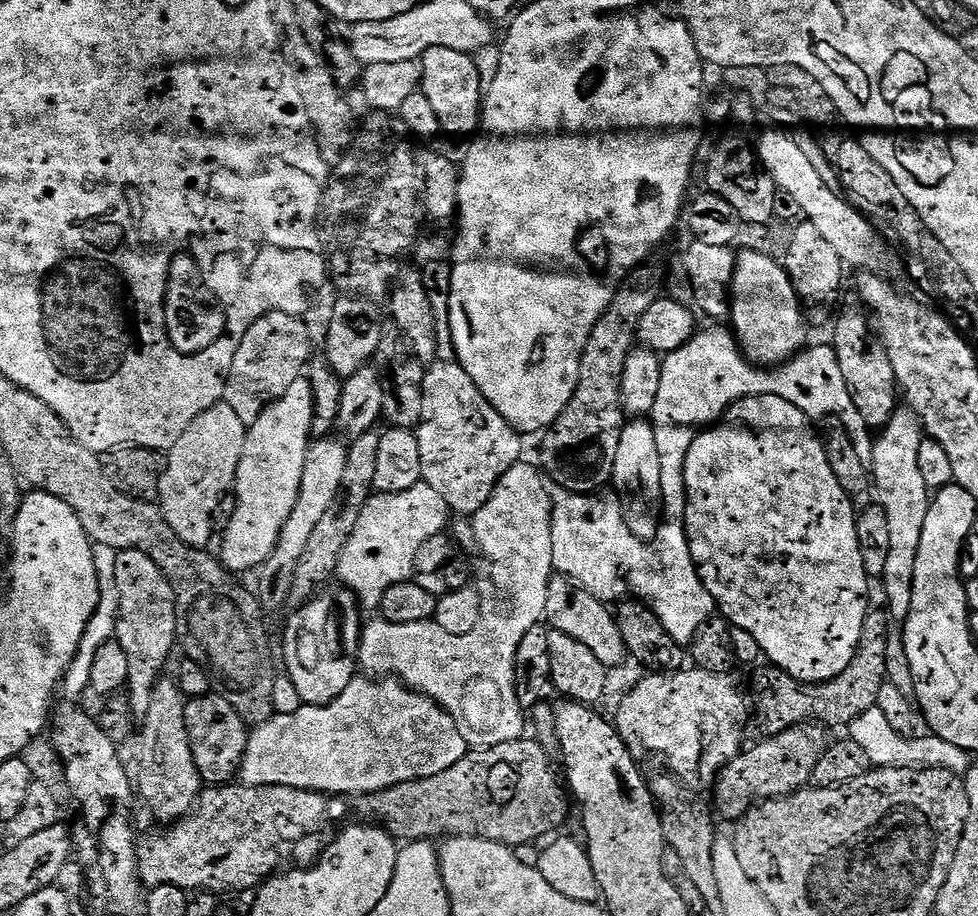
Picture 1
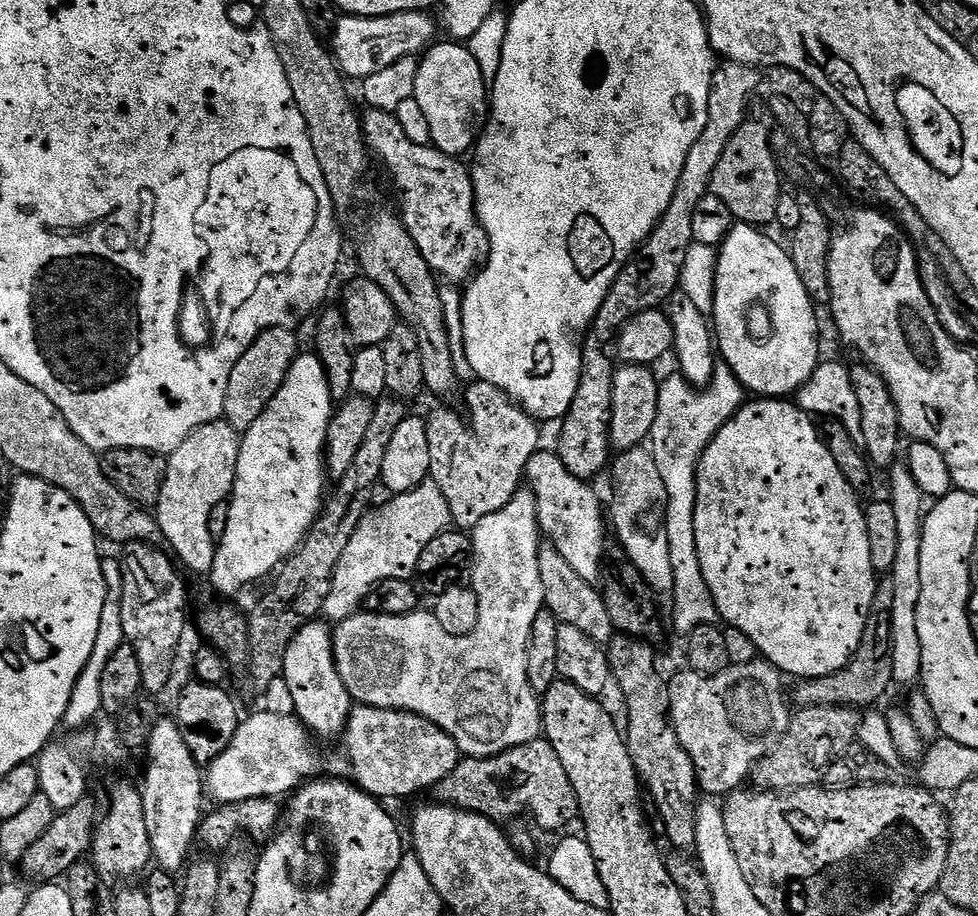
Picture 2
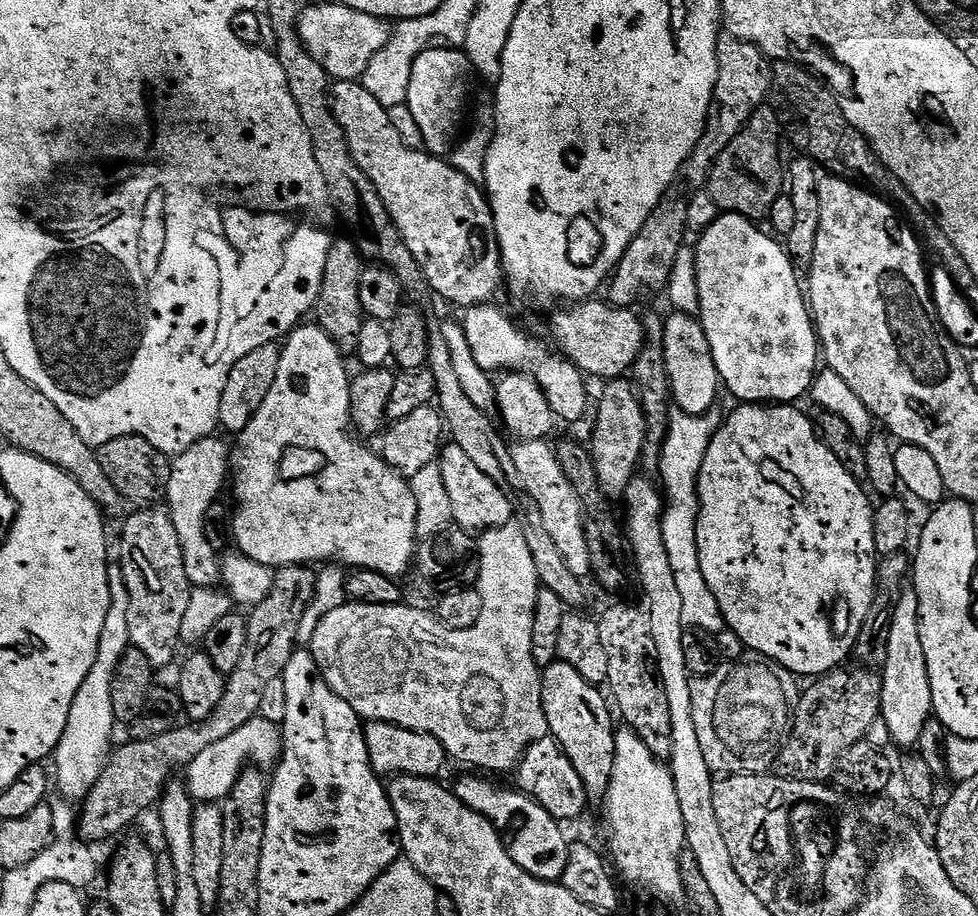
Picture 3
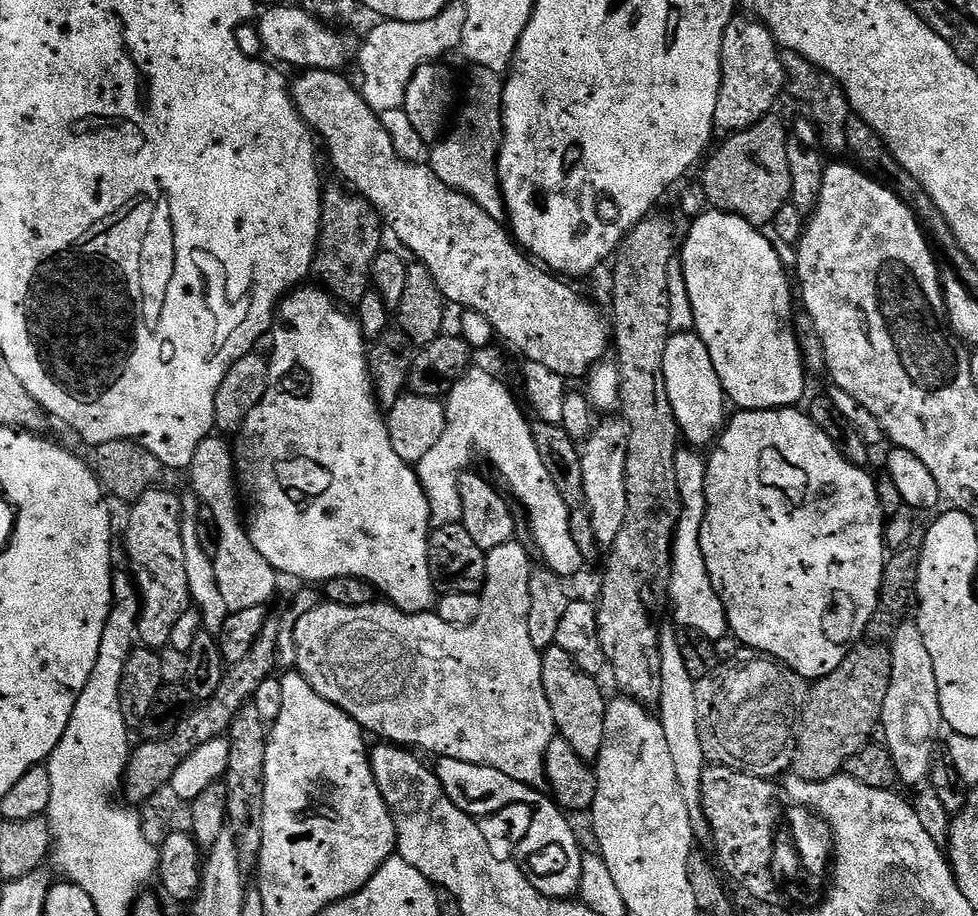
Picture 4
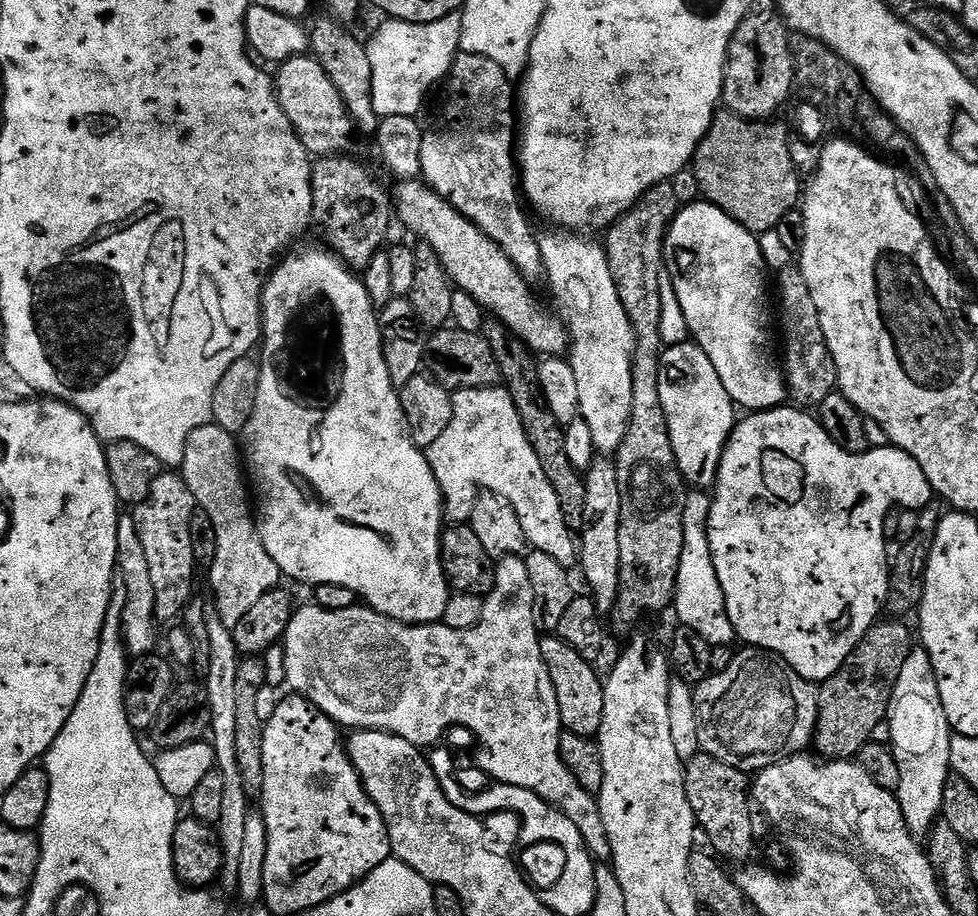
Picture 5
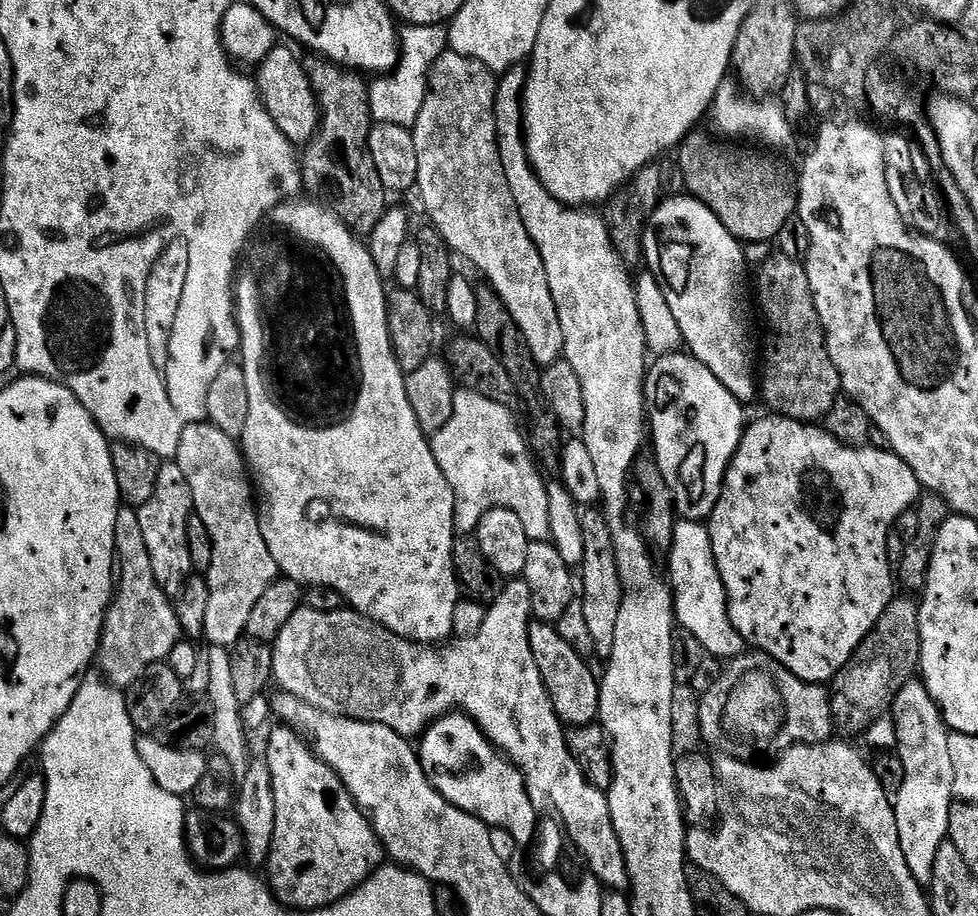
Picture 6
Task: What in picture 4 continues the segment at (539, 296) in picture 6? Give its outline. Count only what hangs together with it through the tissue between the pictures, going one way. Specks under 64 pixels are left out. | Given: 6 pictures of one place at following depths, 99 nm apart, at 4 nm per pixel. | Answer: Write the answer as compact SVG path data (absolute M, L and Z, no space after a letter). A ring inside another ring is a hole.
M473 67L471 71L468 85L464 88L464 101L461 104L459 101L454 123L431 145L430 167L442 182L478 202L478 206L482 206L482 210L486 210L490 218L503 221L506 209L504 191L500 189L499 162L500 147L504 141L505 77L485 68Z

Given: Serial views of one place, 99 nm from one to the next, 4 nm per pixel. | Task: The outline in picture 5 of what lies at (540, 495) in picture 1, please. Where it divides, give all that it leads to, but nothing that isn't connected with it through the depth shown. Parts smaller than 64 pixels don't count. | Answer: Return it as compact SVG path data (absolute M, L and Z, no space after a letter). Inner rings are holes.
M506 556L497 563L494 590L486 597L481 620L472 629L454 630L445 626L441 627L440 624L403 624L394 618L386 618L367 606L334 610L333 612L327 612L324 608L315 606L309 606L309 608L297 607L292 613L292 621L282 641L284 676L288 679L288 684L292 687L289 689L293 693L303 696L315 708L326 713L331 720L335 720L337 725L343 726L345 729L348 727L348 730L389 732L392 736L415 744L421 750L428 750L439 745L452 728L469 728L472 731L472 739L476 743L475 748L477 747L476 764L486 775L493 776L491 779L495 783L518 786L522 790L530 790L534 794L538 794L540 800L545 800L554 810L566 814L566 818L570 818L570 822L574 822L574 826L578 826L578 830L584 835L588 855L593 860L608 862L612 859L610 838L606 838L606 826L602 822L597 797L591 792L582 790L582 786L578 786L578 780L570 774L566 762L562 762L562 754L560 753L562 725L558 714L558 698L554 694L554 682L550 682L546 662L542 662L541 639L542 636L537 629L536 619L534 618L534 586L530 586L530 573L526 571L526 559L520 556Z

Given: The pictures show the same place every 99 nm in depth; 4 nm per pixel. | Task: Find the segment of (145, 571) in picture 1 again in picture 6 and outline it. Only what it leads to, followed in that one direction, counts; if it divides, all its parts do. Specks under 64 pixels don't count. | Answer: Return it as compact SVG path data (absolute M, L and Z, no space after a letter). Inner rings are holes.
M176 462L161 463L158 486L154 486L150 502L146 502L138 511L142 538L150 554L150 566L154 570L154 578L168 597L175 598L180 595L182 586L194 572L192 548L188 545L188 515L193 515L194 509L192 485L187 471Z

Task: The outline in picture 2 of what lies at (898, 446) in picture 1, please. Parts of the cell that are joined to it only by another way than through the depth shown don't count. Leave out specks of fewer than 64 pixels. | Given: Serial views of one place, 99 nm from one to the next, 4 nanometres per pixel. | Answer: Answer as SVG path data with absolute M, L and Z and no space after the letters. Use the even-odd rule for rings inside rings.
M900 462L891 469L894 518L898 522L898 558L890 579L894 582L894 610L892 611L892 657L894 658L893 681L899 684L915 685L920 679L922 666L922 646L918 643L918 598L922 594L922 538L920 530L924 527L926 497L921 492L914 474L910 474L907 463Z

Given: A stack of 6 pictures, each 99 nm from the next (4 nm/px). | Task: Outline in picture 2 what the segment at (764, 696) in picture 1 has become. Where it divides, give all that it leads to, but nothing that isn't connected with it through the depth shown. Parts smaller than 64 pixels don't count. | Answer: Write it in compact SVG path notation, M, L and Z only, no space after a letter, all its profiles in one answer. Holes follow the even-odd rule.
M890 578L879 581L876 597L872 603L872 613L868 615L868 621L862 634L862 642L858 650L852 656L852 661L842 670L838 670L829 676L819 676L816 680L804 680L796 688L797 705L800 708L813 708L814 706L842 706L857 710L868 710L876 704L888 692L888 687L893 687L894 658L892 657L892 611L894 610L894 582Z

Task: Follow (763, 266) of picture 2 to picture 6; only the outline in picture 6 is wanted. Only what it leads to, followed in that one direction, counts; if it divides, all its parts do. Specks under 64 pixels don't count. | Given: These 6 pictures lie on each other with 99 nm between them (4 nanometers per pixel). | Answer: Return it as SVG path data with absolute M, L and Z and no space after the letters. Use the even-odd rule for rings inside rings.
M673 196L661 199L644 228L643 263L647 271L655 276L666 294L670 314L682 330L687 351L702 362L741 402L757 399L758 396L758 352L752 349L752 324L748 321L748 292L750 296L750 265L746 259L746 248L741 241L718 222L716 215L700 200L691 196Z

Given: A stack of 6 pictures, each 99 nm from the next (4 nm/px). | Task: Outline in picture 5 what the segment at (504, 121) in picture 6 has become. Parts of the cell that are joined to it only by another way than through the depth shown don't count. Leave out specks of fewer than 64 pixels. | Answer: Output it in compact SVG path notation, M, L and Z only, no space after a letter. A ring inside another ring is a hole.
M548 230L545 236L539 237L540 253L544 263L546 281L552 296L556 299L555 311L568 330L570 344L570 363L578 381L578 402L580 403L580 419L590 426L592 447L600 454L614 454L622 446L622 438L626 438L626 430L630 422L634 382L632 381L632 355L636 349L634 330L630 326L630 318L626 310L622 310L622 300L618 298L618 290L614 286L614 278L610 278L610 266L604 253L603 243L594 241L584 234L573 234L567 230Z

